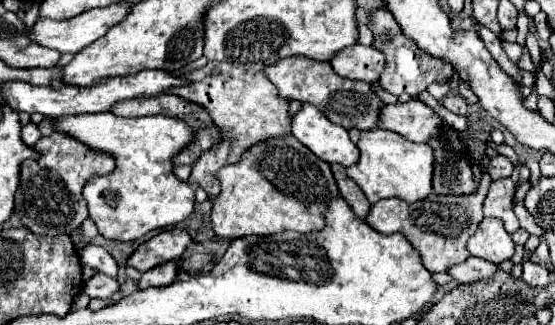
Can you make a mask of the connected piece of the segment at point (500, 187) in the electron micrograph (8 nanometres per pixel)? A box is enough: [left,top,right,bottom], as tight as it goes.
[484,178,520,234]

